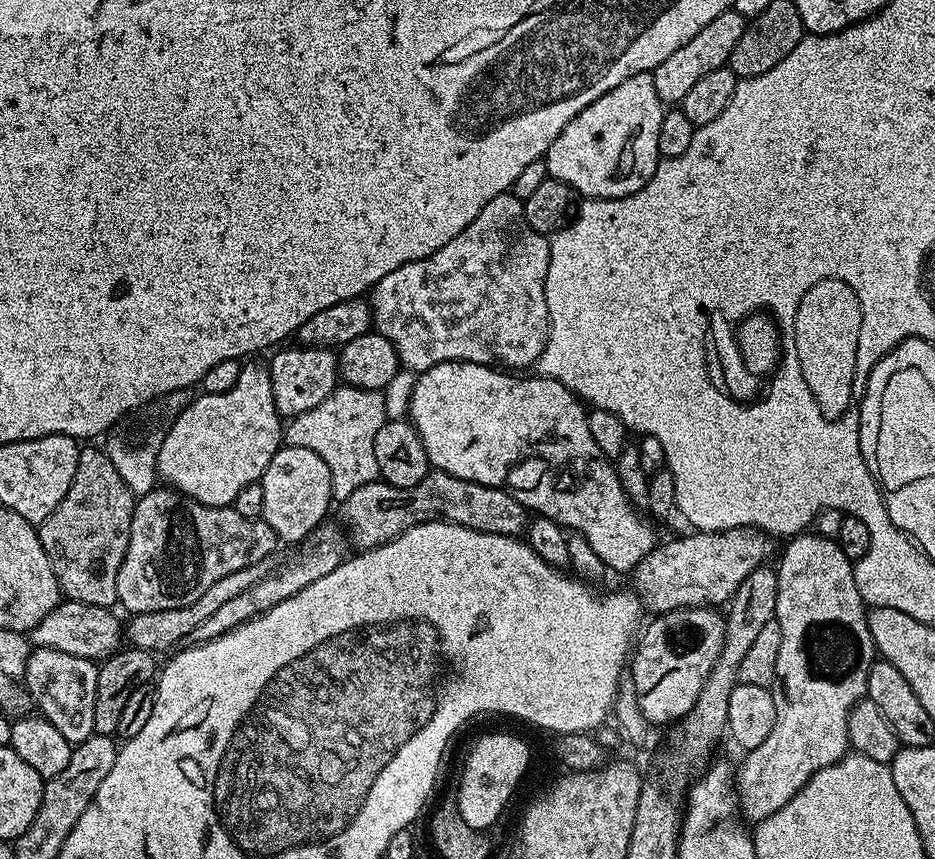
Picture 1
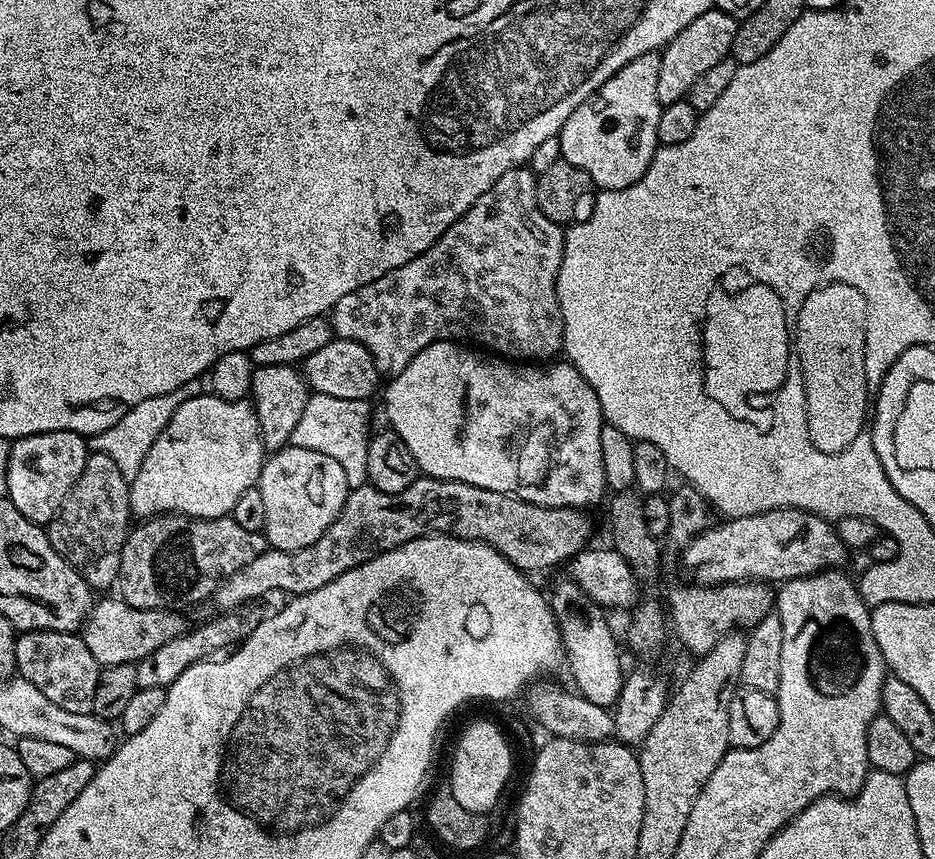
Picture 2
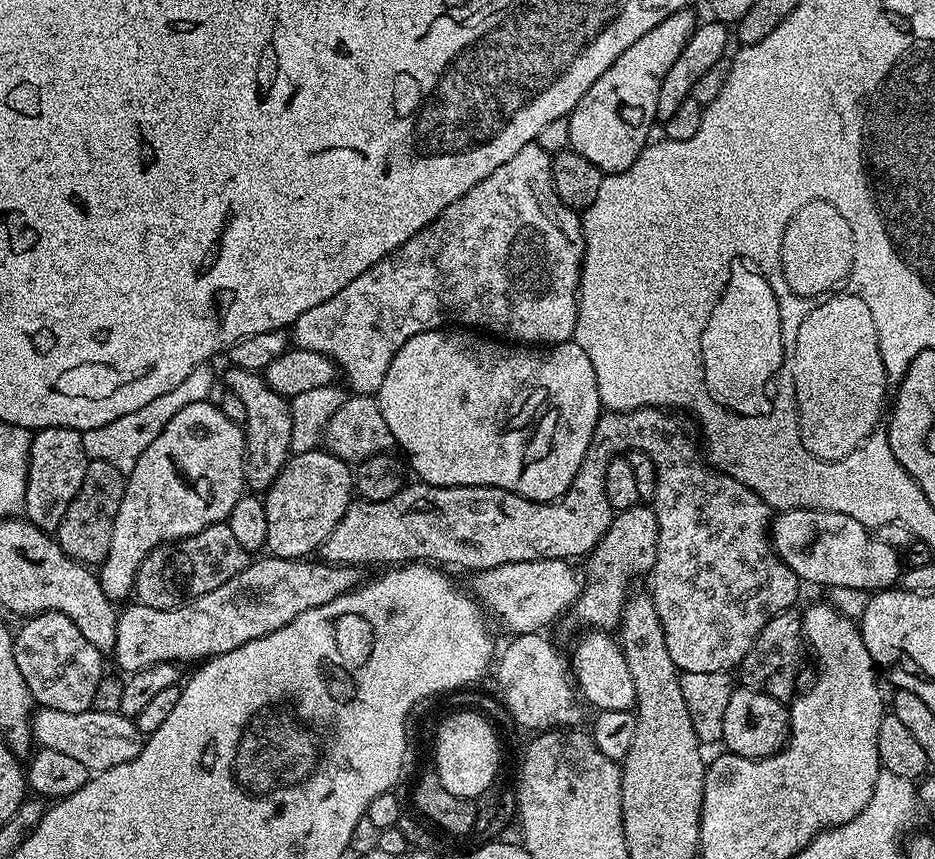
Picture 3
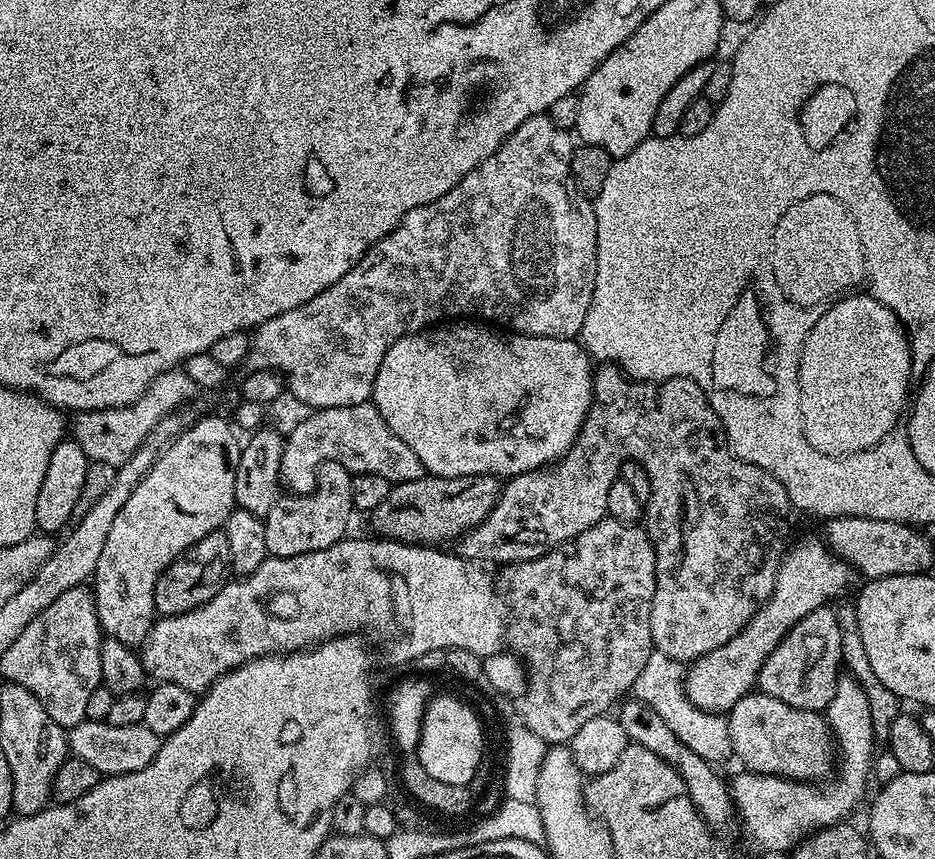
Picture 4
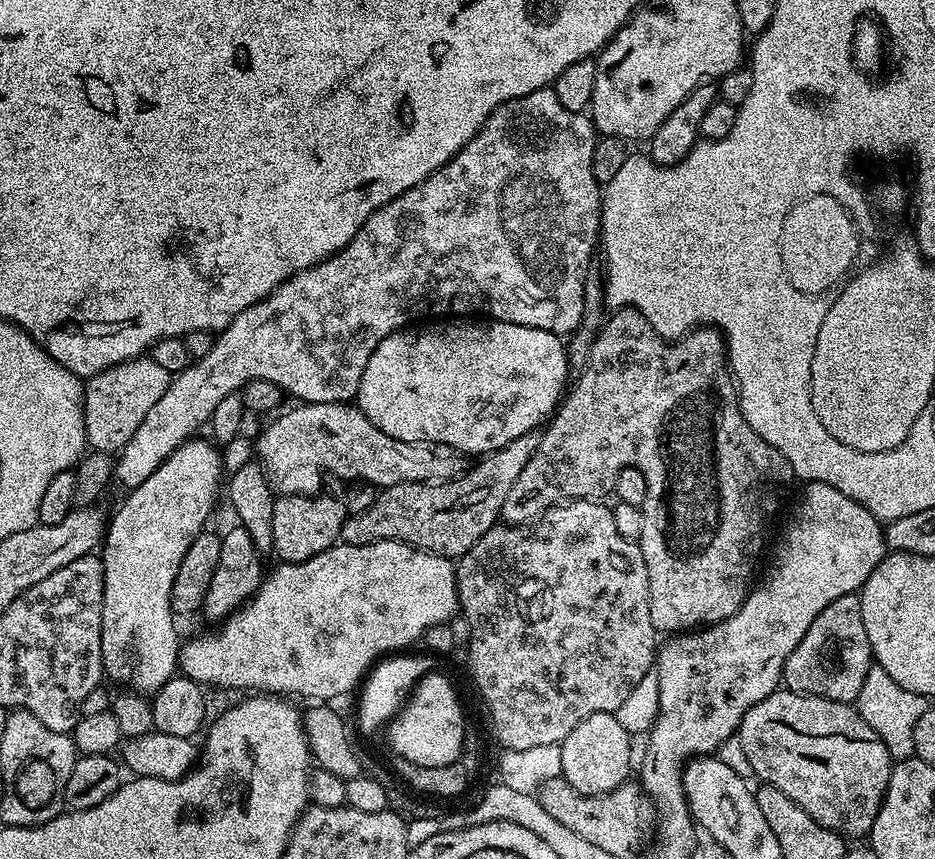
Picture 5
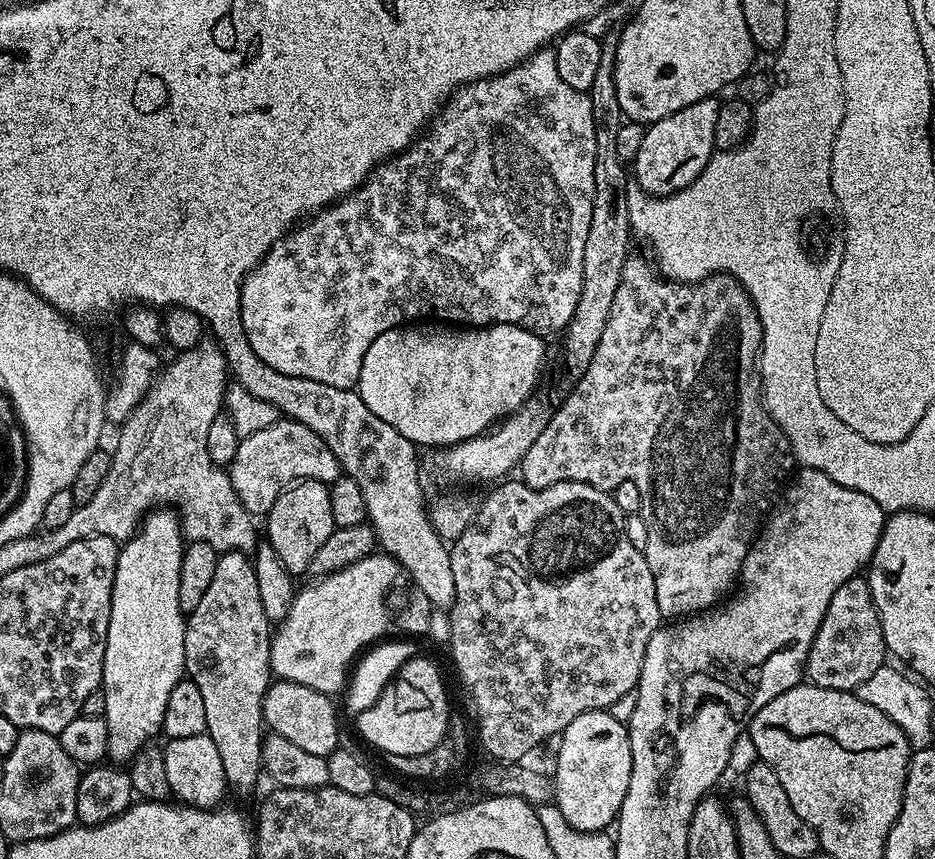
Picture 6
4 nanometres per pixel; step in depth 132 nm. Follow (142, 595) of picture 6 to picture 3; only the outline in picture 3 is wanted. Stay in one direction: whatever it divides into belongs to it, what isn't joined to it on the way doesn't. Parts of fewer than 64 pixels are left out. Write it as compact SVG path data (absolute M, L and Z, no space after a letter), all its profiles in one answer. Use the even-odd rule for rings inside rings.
M196 402L178 411L167 422L165 429L154 442L146 447L131 473L126 476L122 506L114 518L114 530L110 534L110 550L98 566L102 590L113 602L127 601L136 587L138 566L160 544L181 540L190 534L198 534L211 524L227 521L234 502L245 495L244 483L244 428L230 422L226 414L212 402Z

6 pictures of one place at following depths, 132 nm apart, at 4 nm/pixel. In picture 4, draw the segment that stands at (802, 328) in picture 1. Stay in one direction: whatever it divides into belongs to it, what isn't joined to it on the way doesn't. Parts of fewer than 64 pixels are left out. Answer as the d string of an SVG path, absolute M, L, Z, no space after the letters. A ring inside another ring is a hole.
M848 294L829 303L820 313L825 312L816 316L800 351L798 382L804 434L806 442L824 456L853 456L882 442L882 438L901 423L910 400L908 383L914 379L912 345L904 326L887 306L872 295L856 295Z

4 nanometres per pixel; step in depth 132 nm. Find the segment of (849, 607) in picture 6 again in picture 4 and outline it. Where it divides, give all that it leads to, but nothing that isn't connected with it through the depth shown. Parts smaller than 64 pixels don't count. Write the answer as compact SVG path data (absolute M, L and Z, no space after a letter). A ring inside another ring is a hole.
M825 606L806 614L806 618L798 621L784 635L782 642L778 642L778 646L774 646L774 650L766 658L766 662L762 662L758 688L770 698L778 698L778 702L786 702L786 706L794 706L798 710L807 712L823 713L836 696L836 687L842 678L844 663L842 630L839 628L838 618L831 607Z

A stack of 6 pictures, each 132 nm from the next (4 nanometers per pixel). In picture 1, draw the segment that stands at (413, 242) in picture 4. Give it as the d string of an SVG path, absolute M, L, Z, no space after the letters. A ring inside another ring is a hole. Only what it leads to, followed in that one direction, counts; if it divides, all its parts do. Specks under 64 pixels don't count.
M511 191L503 192L498 198L490 198L490 202L486 202L486 206L482 206L478 218L474 218L474 222L470 222L470 226L466 226L466 230L462 230L462 234L458 234L458 238L450 238L450 242L446 242L446 246L442 246L442 250L434 250L434 254L430 254L424 260L410 262L406 266L398 266L398 270L386 274L386 278L379 280L370 289L372 322L375 331L381 332L386 338L390 338L390 342L398 354L401 365L407 371L409 368L412 374L419 374L430 370L430 366L438 366L442 362L454 362L455 360L499 366L504 370L531 369L528 367L531 364L533 367L539 361L542 350L546 346L546 338L548 337L546 270L550 266L549 243L550 240L547 235L535 232L531 228L524 213L524 201L520 200L517 196L513 196Z

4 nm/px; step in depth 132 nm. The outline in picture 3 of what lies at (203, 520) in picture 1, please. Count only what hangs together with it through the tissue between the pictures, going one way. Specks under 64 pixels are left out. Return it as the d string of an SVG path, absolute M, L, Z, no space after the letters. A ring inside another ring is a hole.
M226 522L211 524L198 534L190 534L181 540L160 544L153 552L146 554L146 558L138 566L134 596L139 603L151 608L176 608L179 604L187 604L189 600L197 600L202 594L210 594L210 590L218 590L218 586L237 576L241 570L248 567L249 563L249 553L245 552L240 543L234 539L230 526Z

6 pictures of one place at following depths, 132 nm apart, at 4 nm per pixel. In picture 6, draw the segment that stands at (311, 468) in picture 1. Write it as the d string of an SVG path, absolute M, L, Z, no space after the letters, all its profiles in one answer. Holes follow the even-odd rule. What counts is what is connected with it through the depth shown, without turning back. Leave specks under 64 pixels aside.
M301 480L285 489L277 498L266 515L268 521L268 536L266 542L274 546L274 554L282 558L282 566L292 573L293 577L300 578L308 572L310 562L318 549L325 544L326 538L337 528L334 514L330 511L330 494L328 485L321 480Z

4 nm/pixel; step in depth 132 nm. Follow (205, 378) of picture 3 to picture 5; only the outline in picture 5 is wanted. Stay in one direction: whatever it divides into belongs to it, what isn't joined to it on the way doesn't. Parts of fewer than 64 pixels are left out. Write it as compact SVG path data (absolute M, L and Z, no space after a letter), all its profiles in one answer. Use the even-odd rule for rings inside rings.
M150 356L136 357L105 368L85 383L84 433L87 445L109 454L121 451L146 418L147 411L169 388L172 374Z

